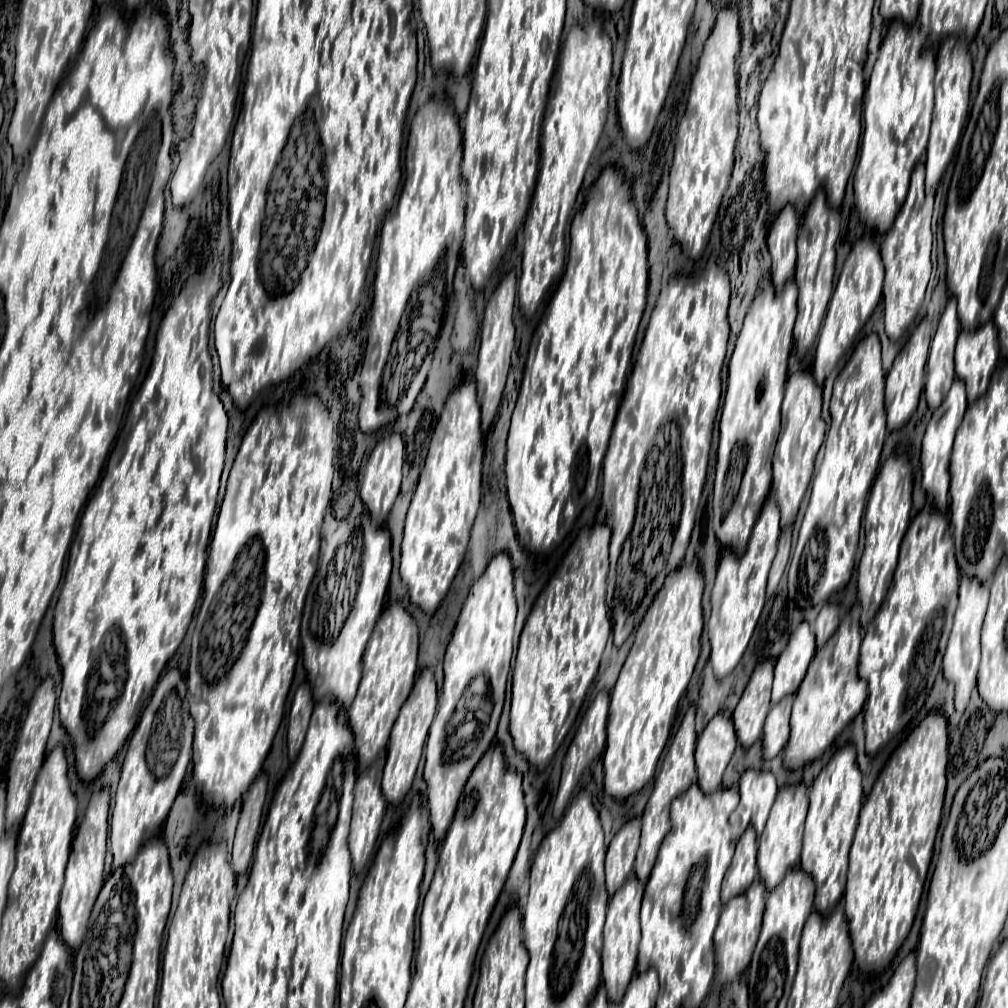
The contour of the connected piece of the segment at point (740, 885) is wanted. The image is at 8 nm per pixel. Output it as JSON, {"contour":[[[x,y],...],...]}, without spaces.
{"contour":[[[752,825],[746,827],[744,835],[738,839],[736,853],[732,859],[732,865],[728,867],[722,883],[722,901],[728,901],[728,897],[734,897],[736,893],[742,893],[748,889],[748,885],[754,881],[758,869],[756,869],[756,831]]]}

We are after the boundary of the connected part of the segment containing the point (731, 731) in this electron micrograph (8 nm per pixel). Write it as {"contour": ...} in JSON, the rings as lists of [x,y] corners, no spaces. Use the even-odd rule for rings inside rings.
{"contour":[[[718,711],[696,743],[696,767],[698,787],[704,793],[712,793],[722,783],[722,773],[736,747],[736,729],[730,711]]]}

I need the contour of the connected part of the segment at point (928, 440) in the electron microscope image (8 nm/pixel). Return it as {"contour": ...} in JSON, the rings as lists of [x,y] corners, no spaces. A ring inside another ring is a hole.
{"contour":[[[954,379],[948,395],[944,397],[942,405],[938,409],[934,409],[932,419],[926,427],[924,439],[922,439],[922,455],[920,455],[920,463],[922,463],[922,487],[928,493],[928,497],[934,501],[934,507],[940,511],[948,509],[948,487],[950,487],[950,471],[948,471],[948,463],[950,463],[950,451],[952,451],[952,441],[956,435],[956,429],[962,421],[966,409],[966,391],[964,391],[964,383],[960,379]]]}

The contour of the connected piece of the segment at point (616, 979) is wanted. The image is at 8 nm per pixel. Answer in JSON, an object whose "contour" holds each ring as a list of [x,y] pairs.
{"contour":[[[630,875],[628,881],[608,899],[608,911],[606,911],[606,923],[604,923],[604,947],[602,947],[602,979],[608,989],[610,1001],[620,1001],[624,995],[624,989],[628,987],[628,981],[632,979],[636,971],[636,953],[638,953],[638,941],[640,941],[640,901],[644,893],[644,883]]]}

